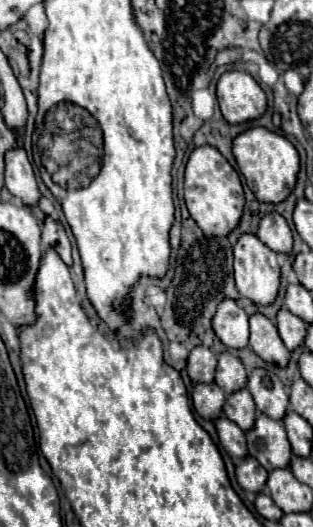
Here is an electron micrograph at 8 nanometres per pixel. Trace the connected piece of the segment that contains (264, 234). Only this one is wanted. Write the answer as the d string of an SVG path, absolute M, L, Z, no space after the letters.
M270 212L260 220L256 236L274 252L288 254L292 250L290 226L278 212Z

